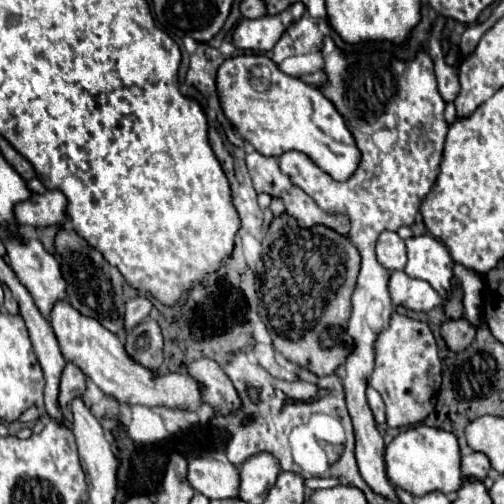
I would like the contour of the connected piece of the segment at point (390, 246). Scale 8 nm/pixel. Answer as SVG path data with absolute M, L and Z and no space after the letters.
M381 232L377 240L377 260L387 270L403 270L407 262L405 240L397 232Z

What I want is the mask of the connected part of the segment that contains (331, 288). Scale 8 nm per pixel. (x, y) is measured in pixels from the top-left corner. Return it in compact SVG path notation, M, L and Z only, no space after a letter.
M283 214L275 218L265 232L259 258L259 314L273 338L275 350L289 362L317 376L333 374L353 352L347 320L351 316L351 294L361 268L357 248L351 240L327 226L303 230L297 226L295 218Z

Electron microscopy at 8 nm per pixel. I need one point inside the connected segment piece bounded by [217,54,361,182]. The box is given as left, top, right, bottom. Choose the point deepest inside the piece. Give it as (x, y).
(291, 115)

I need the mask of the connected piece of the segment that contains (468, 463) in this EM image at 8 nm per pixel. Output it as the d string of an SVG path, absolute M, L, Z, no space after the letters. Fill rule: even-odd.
M469 452L461 460L461 472L465 480L485 480L491 472L489 458L481 452Z

